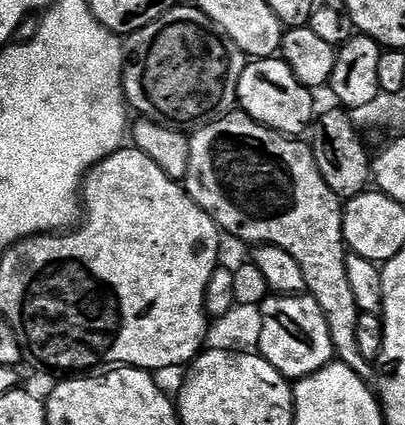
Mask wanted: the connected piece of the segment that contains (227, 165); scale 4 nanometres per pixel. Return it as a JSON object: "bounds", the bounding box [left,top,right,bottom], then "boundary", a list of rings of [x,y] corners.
{"bounds":[183,110,371,377],"boundary":[[[234,110],[221,120],[204,124],[189,136],[189,161],[183,187],[189,197],[217,223],[222,233],[229,235],[230,232],[235,239],[246,240],[249,246],[279,246],[279,250],[287,250],[287,254],[299,262],[305,292],[319,302],[319,310],[323,310],[323,318],[327,318],[334,357],[340,363],[351,366],[355,374],[368,377],[371,364],[363,358],[363,354],[359,354],[359,341],[355,338],[355,326],[359,326],[362,312],[347,283],[343,202],[333,193],[331,186],[323,182],[319,166],[315,166],[312,147],[304,139],[279,134],[267,126],[256,124],[244,112]]]}

